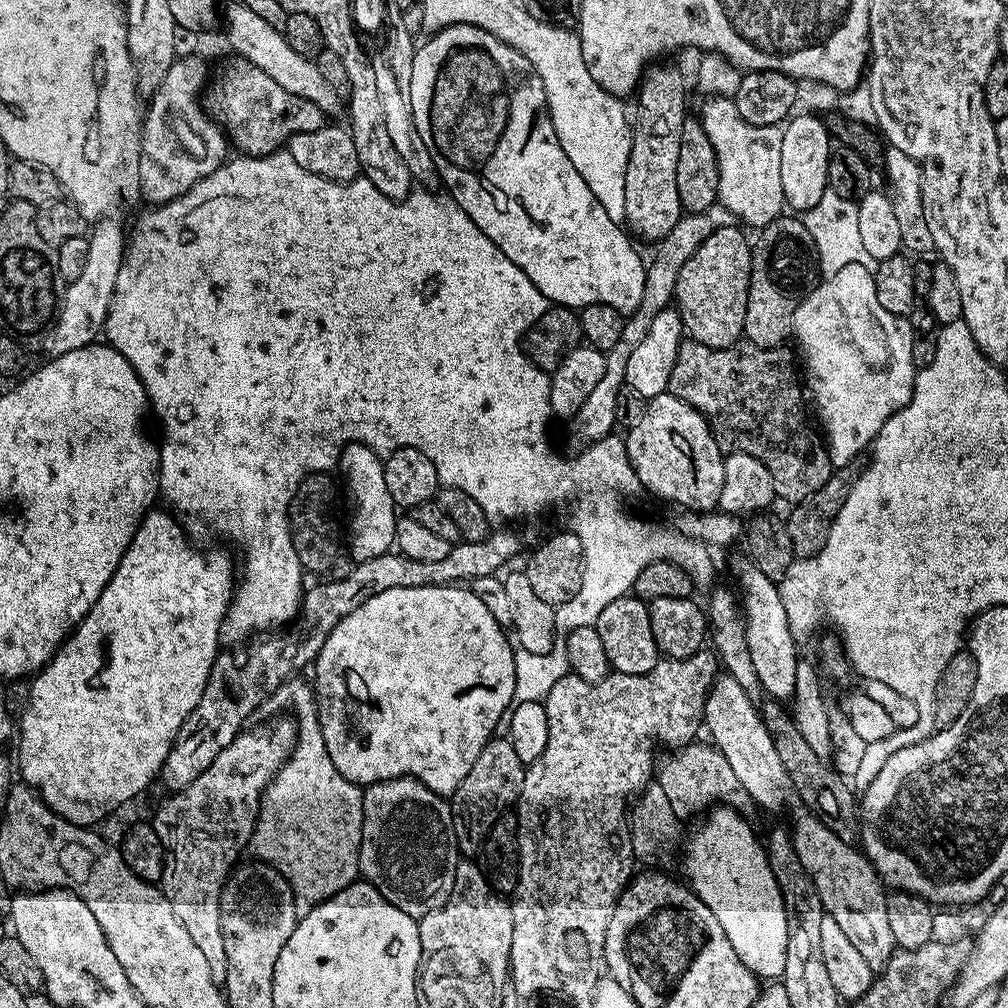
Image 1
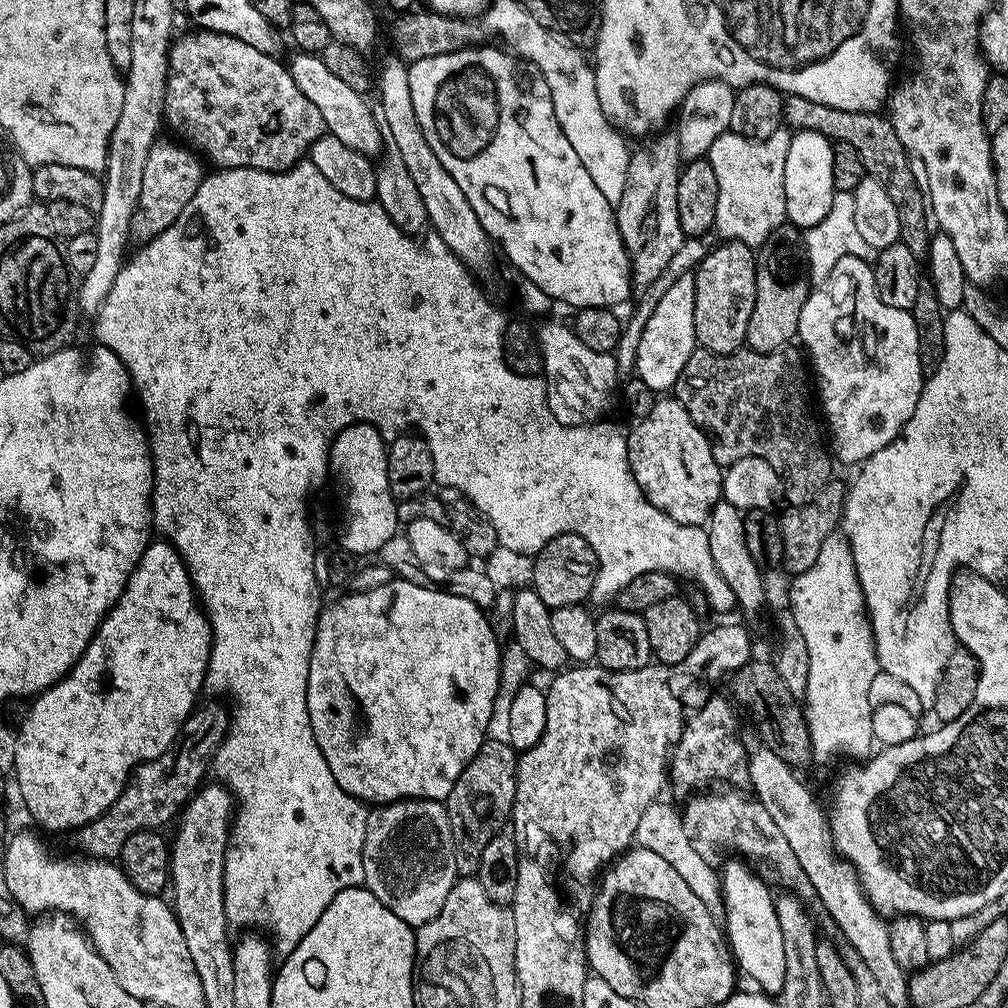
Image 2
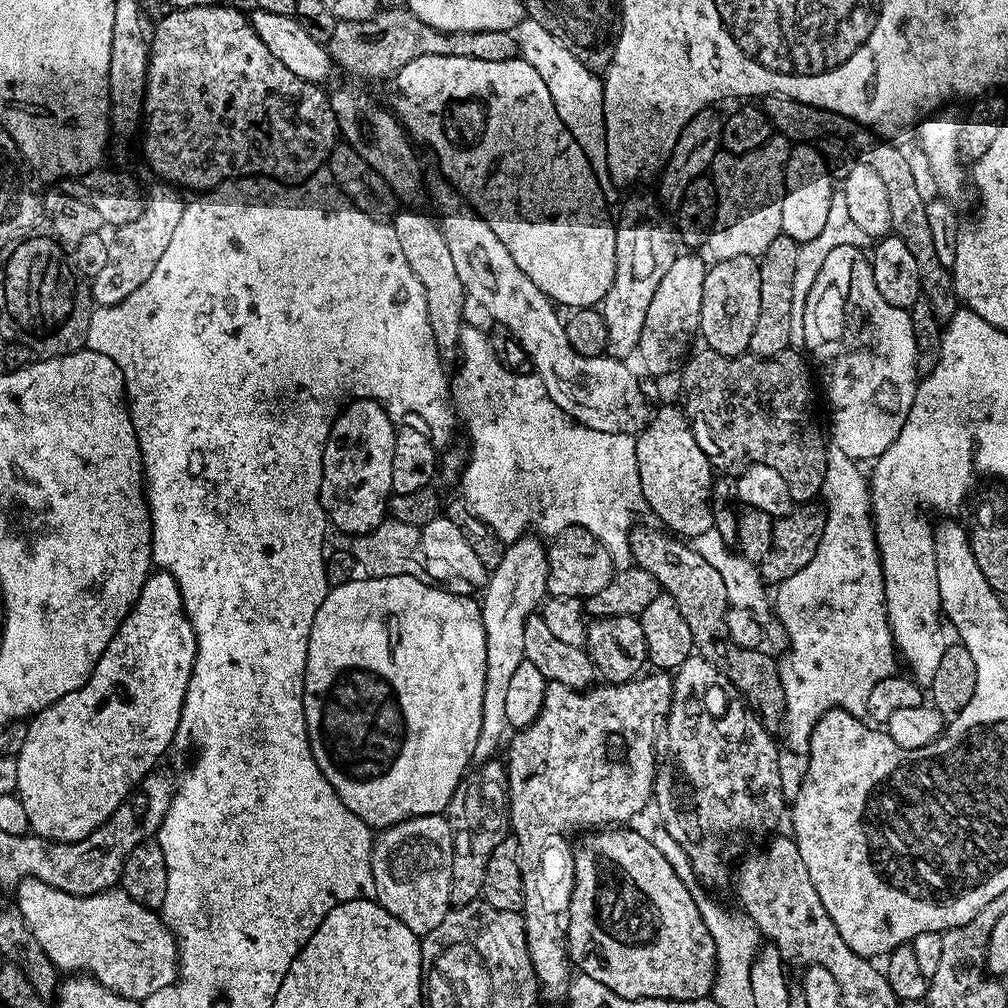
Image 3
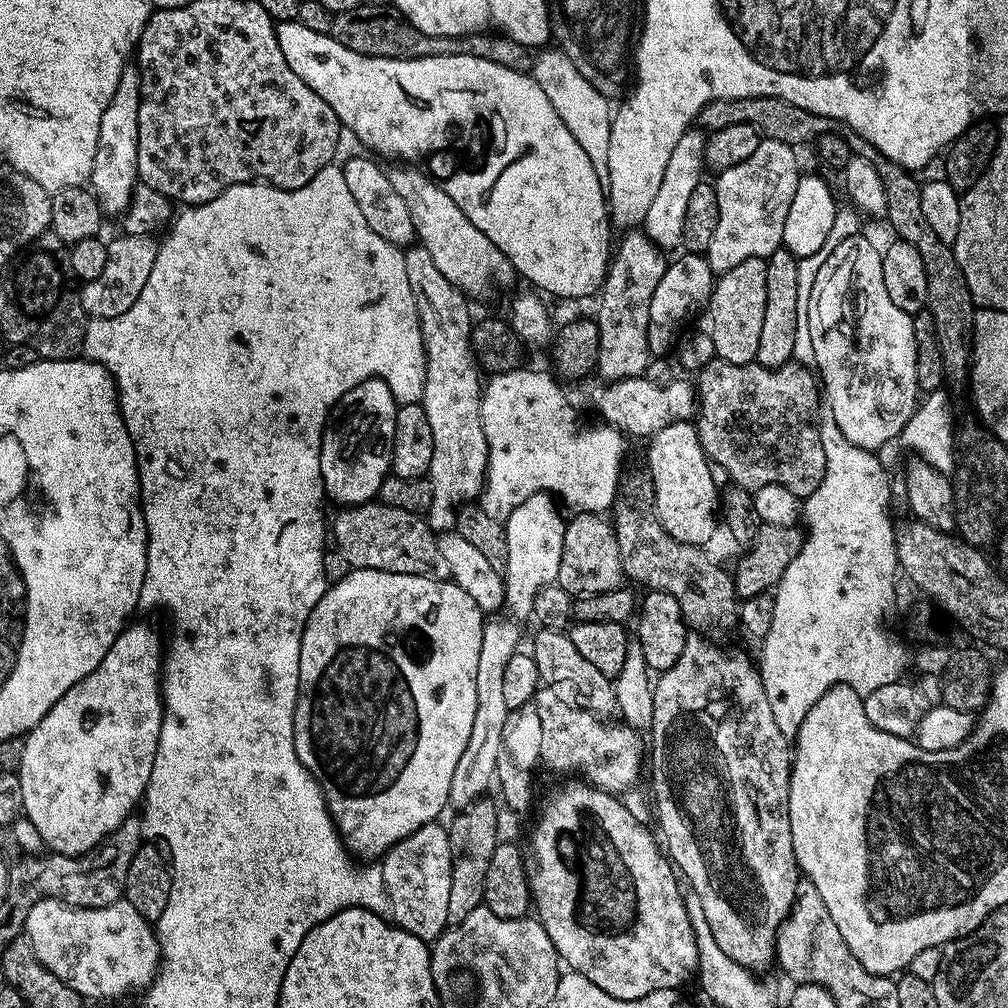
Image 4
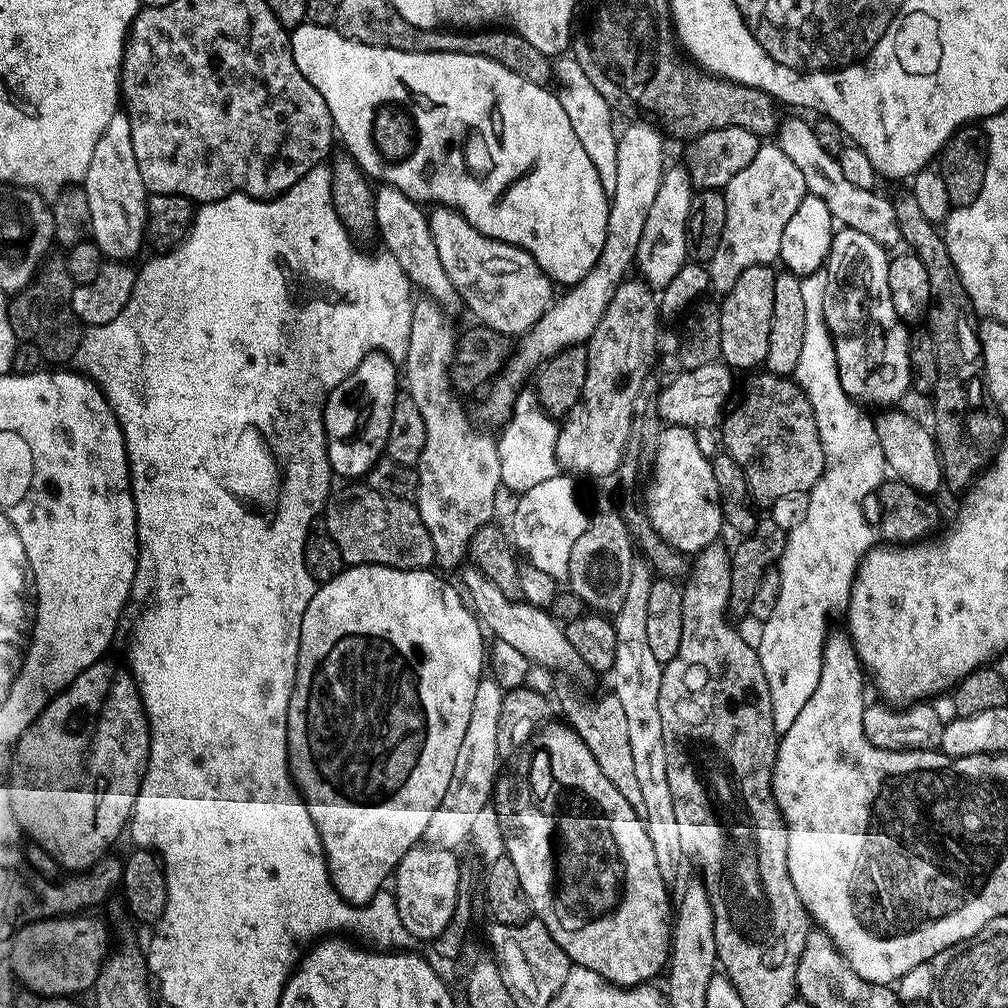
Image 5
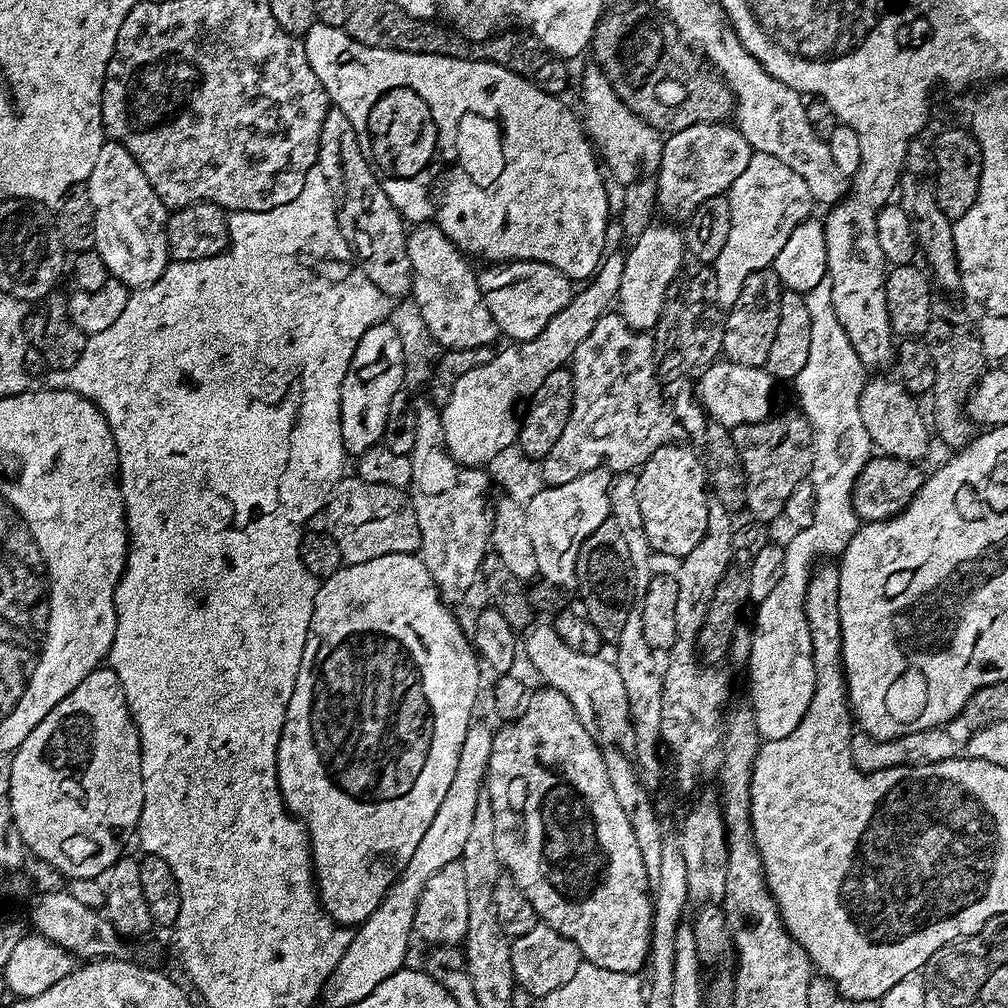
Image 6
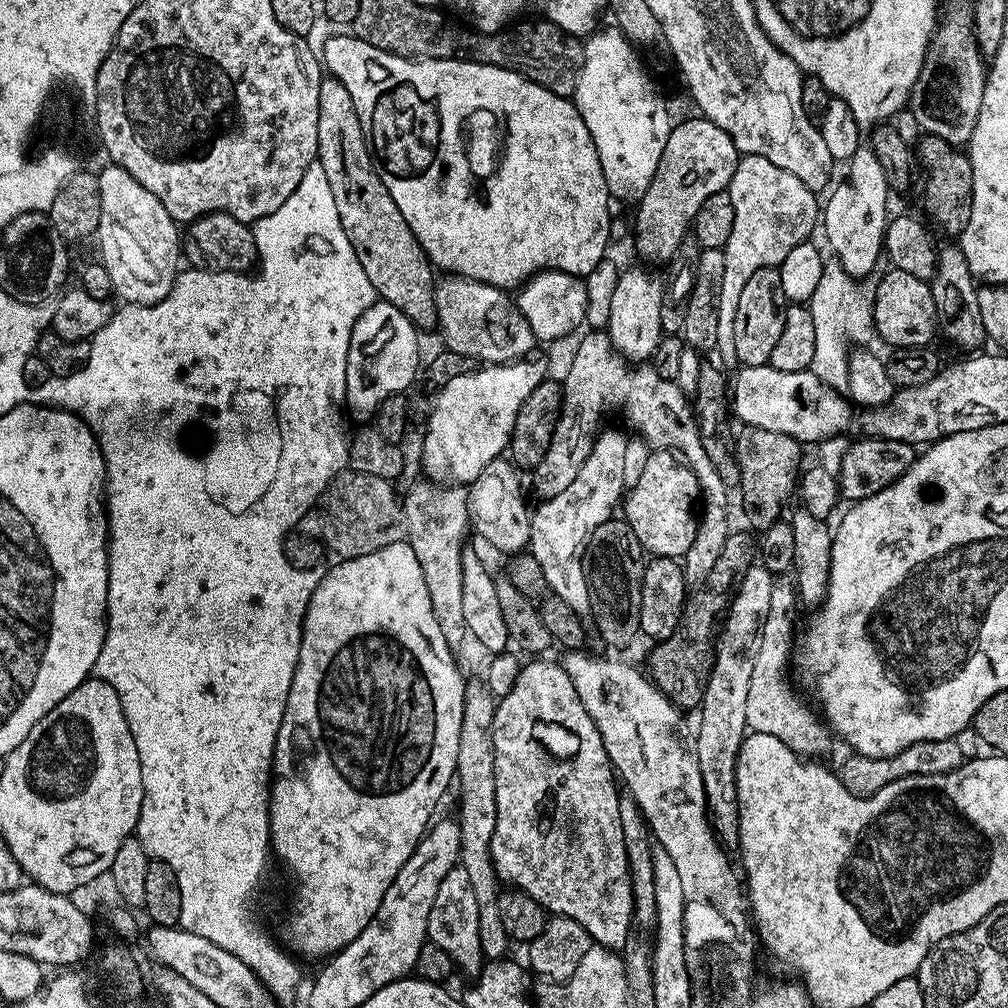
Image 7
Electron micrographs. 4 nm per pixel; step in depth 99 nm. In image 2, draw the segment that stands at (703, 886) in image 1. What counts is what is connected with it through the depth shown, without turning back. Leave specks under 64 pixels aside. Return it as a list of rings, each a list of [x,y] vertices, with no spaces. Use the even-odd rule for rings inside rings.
[[[732,858],[732,861],[722,868],[722,885],[724,894],[724,917],[722,920],[726,925],[726,939],[733,961],[738,963],[739,971],[743,975],[745,972],[756,983],[753,985],[759,991],[765,994],[778,994],[782,990],[782,982],[786,982],[786,957],[782,951],[782,930],[778,926],[774,896],[773,893],[768,893],[767,886],[769,887],[769,885],[740,858]]]

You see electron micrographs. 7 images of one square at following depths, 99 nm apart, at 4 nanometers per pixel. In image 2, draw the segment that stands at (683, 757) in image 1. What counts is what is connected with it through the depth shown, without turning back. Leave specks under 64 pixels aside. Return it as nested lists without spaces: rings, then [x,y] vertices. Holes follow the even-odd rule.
[[[704,790],[701,791],[699,794],[692,794],[687,797],[683,801],[684,806],[682,805],[682,811],[680,813],[681,820],[682,820],[682,826],[685,827],[686,830],[686,837],[690,838],[690,843],[692,846],[694,846],[695,850],[698,850],[699,854],[702,854],[702,857],[708,861],[715,861],[716,858],[716,851],[719,850],[719,848],[733,848],[735,855],[737,857],[743,858],[757,873],[763,874],[769,881],[777,880],[780,884],[785,884],[785,889],[791,890],[795,895],[799,896],[801,900],[808,902],[813,899],[816,895],[816,891],[814,890],[814,886],[810,882],[810,878],[806,878],[806,870],[802,870],[802,866],[798,862],[798,858],[794,854],[794,850],[790,850],[790,845],[786,843],[786,838],[782,834],[782,829],[777,826],[777,824],[774,822],[774,818],[770,818],[770,810],[766,810],[766,806],[762,806],[760,804],[760,801],[753,798],[751,795],[743,796],[743,791],[740,790],[724,790],[728,792],[708,792],[712,790]]]

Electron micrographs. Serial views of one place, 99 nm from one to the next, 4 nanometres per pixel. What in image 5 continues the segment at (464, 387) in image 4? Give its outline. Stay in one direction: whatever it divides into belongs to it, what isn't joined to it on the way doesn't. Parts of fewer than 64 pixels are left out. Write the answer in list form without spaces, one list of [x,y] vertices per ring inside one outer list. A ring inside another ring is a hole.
[[[420,298],[413,303],[408,353],[402,361],[402,384],[426,422],[426,446],[422,448],[420,463],[415,465],[418,490],[414,503],[426,530],[430,530],[436,564],[459,569],[478,530],[493,523],[496,491],[502,488],[502,466],[497,437],[483,432],[488,431],[483,427],[476,428],[453,387],[451,366],[458,332],[452,329],[448,316],[451,315],[436,300]]]

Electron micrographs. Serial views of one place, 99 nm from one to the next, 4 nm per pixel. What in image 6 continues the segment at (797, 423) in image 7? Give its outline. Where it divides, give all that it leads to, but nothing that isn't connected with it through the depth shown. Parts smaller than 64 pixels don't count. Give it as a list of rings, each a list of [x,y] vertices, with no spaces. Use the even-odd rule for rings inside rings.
[[[721,358],[715,364],[709,364],[699,373],[699,376],[700,381],[694,384],[695,395],[715,423],[734,429],[740,424],[762,422],[773,415],[774,377],[768,373],[767,367],[738,366],[726,358]]]

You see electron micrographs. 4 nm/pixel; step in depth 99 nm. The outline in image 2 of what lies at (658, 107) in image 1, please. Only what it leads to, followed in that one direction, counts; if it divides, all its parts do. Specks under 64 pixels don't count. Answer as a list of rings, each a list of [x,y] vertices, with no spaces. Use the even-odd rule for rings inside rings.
[[[664,130],[645,139],[640,149],[628,156],[624,186],[614,204],[616,225],[632,263],[632,283],[643,290],[669,271],[672,259],[686,243],[678,222],[678,178],[682,161],[675,131]],[[661,135],[661,136],[660,136]],[[636,152],[636,153],[635,153]]]

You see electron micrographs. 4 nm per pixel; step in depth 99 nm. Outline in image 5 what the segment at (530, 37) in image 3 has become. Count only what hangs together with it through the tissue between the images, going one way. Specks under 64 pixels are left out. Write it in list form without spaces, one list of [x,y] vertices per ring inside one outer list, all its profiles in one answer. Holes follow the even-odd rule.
[[[565,54],[555,61],[554,91],[558,102],[562,102],[562,110],[566,110],[566,118],[570,118],[570,126],[574,126],[574,134],[578,134],[578,142],[582,142],[582,150],[586,150],[590,162],[594,162],[594,170],[598,170],[598,178],[602,178],[602,190],[606,190],[611,198],[614,182],[618,182],[618,128],[612,125],[614,111],[594,90],[593,83],[586,78],[585,71],[572,54]]]

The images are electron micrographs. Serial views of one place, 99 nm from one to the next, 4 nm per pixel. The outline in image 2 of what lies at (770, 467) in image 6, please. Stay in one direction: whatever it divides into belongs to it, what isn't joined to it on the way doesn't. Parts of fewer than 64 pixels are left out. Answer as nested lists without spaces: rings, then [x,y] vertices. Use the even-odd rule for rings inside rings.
[[[696,350],[693,351],[692,357],[690,358],[690,362],[686,362],[686,366],[682,370],[682,374],[680,375],[680,383],[678,387],[675,389],[674,396],[675,399],[679,400],[681,404],[684,405],[684,409],[687,410],[687,412],[690,414],[690,418],[693,420],[693,422],[696,423],[701,430],[707,434],[710,437],[710,443],[712,445],[712,453],[714,454],[714,458],[719,462],[721,466],[727,466],[729,464],[733,464],[735,460],[741,460],[742,458],[746,458],[747,456],[757,456],[758,458],[762,458],[766,462],[770,462],[770,466],[774,466],[774,470],[778,475],[780,475],[780,480],[784,484],[784,494],[783,499],[787,501],[789,505],[798,505],[798,504],[808,504],[810,503],[814,498],[815,495],[819,492],[825,491],[829,487],[828,479],[832,476],[832,464],[834,465],[833,457],[830,455],[830,448],[829,445],[826,443],[826,436],[825,433],[822,431],[820,433],[820,428],[818,425],[816,425],[816,420],[814,417],[812,417],[812,412],[810,409],[808,409],[808,400],[806,397],[804,397],[804,372],[802,369],[800,369],[800,364],[796,360],[791,360],[788,356],[783,356],[785,353],[783,351],[777,350],[774,352],[753,352],[751,350],[741,350],[739,352],[731,352],[728,356],[715,356],[713,352],[706,352],[703,350]]]

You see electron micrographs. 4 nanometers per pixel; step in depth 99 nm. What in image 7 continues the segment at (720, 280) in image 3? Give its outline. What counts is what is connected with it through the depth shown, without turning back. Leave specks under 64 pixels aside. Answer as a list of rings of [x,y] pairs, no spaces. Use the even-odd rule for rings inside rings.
[[[779,267],[754,270],[738,294],[738,310],[734,310],[734,354],[736,364],[749,368],[768,363],[778,337],[782,334],[782,322],[786,301],[782,290],[782,278]]]

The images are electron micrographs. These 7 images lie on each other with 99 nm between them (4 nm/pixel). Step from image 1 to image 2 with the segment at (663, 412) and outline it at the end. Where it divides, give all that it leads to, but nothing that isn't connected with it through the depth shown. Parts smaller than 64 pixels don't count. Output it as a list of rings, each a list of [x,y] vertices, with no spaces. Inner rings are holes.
[[[675,398],[657,399],[650,414],[635,421],[628,437],[628,461],[630,470],[642,490],[642,494],[658,510],[662,510],[674,522],[703,525],[709,519],[712,508],[722,499],[722,466],[714,458],[709,437],[690,418],[684,405]]]

